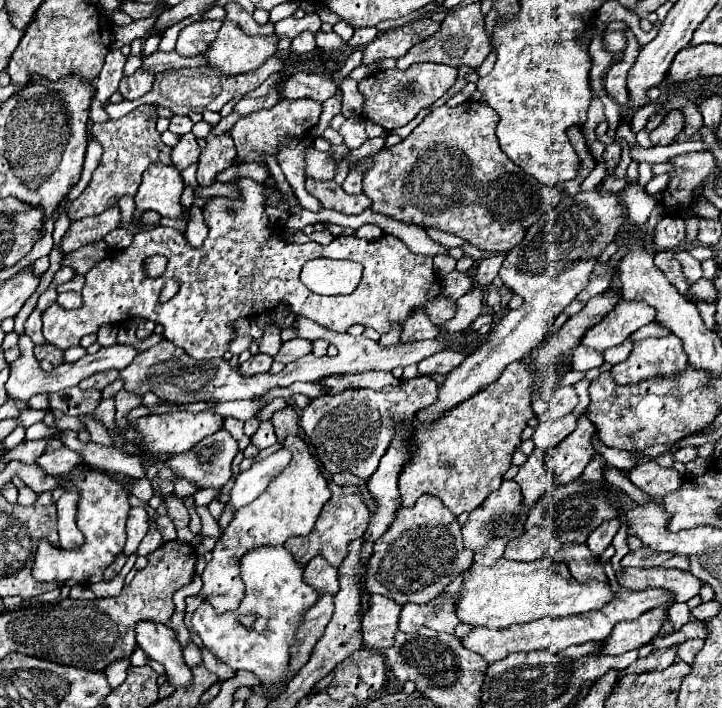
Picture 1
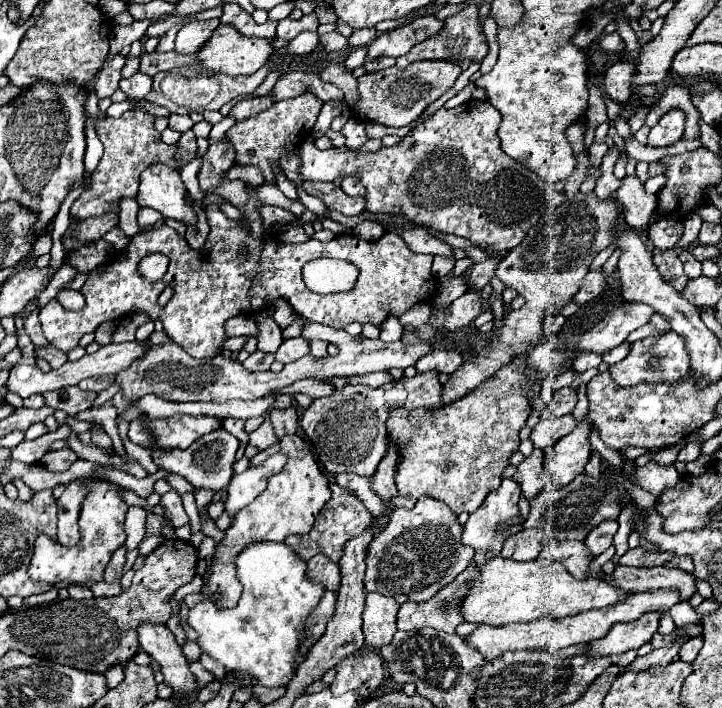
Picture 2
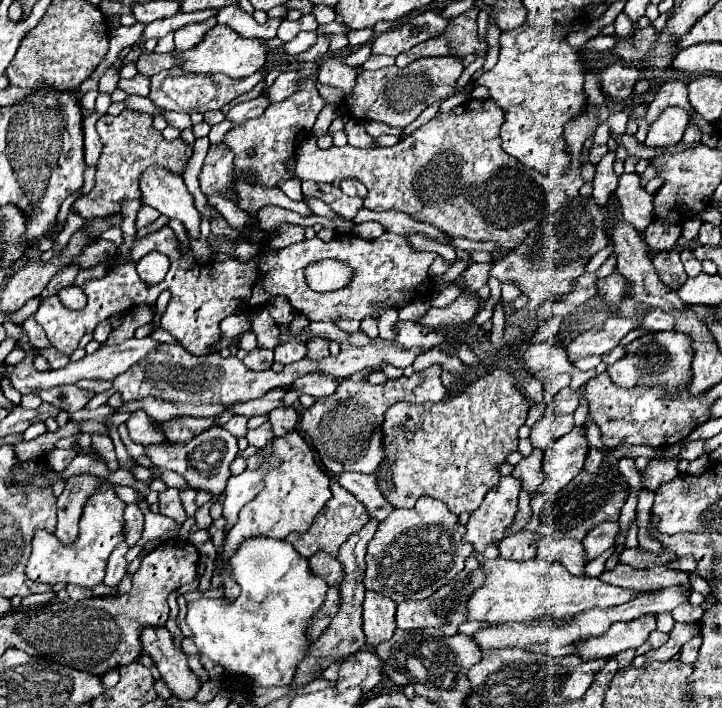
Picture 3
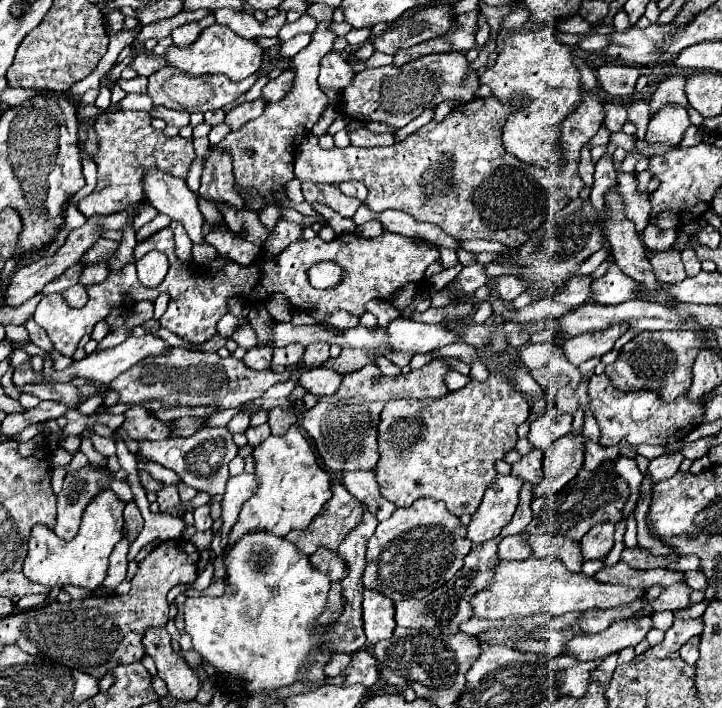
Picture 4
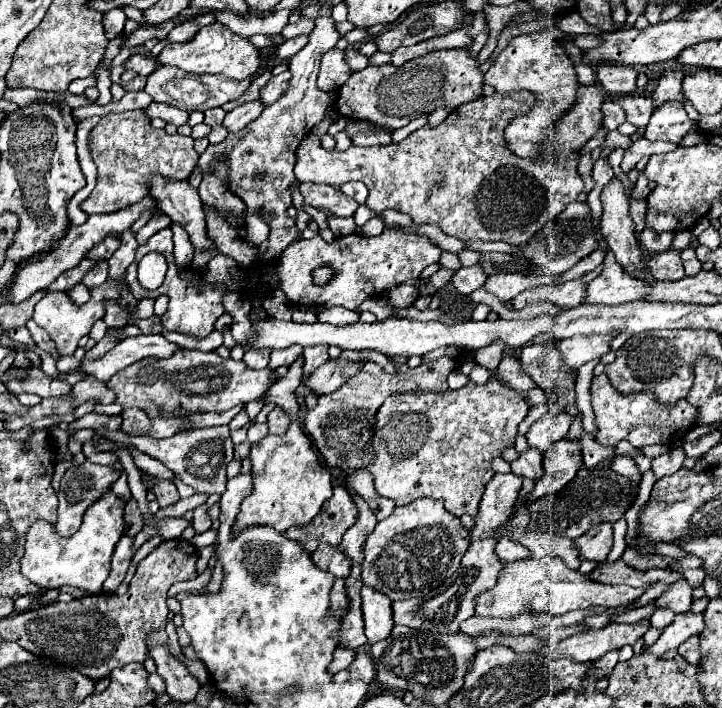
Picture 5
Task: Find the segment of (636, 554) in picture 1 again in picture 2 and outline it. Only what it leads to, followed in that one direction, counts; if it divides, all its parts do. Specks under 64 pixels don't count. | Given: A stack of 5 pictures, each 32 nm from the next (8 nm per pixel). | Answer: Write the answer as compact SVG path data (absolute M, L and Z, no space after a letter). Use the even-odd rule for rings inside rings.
M632 548L620 558L620 564L640 566L640 568L652 568L652 566L660 566L664 562L666 562L664 552L648 552L644 548Z

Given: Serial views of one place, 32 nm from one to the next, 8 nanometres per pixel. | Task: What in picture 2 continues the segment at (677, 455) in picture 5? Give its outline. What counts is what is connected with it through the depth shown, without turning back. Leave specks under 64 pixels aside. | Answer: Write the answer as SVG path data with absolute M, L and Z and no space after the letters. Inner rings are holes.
M650 460L646 466L642 468L636 468L636 478L638 478L638 484L640 488L644 488L646 492L654 494L654 496L660 496L660 492L672 484L676 484L676 480L680 478L678 470L674 464L668 464L668 466L662 466L654 460Z

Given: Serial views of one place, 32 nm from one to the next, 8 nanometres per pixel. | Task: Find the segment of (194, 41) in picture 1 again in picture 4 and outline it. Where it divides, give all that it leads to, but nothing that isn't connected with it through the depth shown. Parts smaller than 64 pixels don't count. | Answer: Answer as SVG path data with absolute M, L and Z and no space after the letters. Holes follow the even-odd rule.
M208 14L206 18L202 18L202 20L198 20L198 22L188 22L188 24L184 24L184 26L178 26L176 30L172 30L172 40L174 40L174 44L178 44L178 46L184 46L184 44L192 44L192 40L196 40L196 36L202 32L202 28L206 28L206 26L210 26L210 24L214 24L216 20L214 20L214 16L212 14Z

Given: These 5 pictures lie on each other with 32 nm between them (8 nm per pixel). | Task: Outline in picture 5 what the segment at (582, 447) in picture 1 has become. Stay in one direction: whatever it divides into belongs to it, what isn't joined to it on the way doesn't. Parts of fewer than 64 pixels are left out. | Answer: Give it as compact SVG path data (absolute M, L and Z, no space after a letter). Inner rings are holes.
M560 440L548 452L544 452L542 476L536 480L526 504L562 490L580 470L580 444L578 440Z

